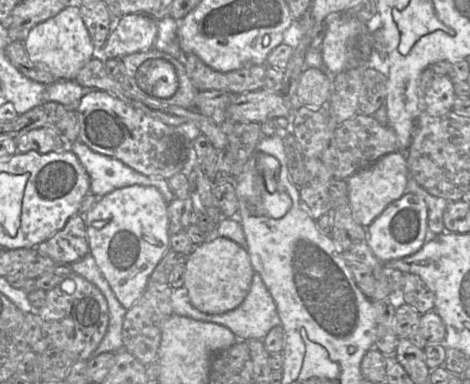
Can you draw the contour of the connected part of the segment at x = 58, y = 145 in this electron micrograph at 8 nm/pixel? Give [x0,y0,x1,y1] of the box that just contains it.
[17,126,68,154]

